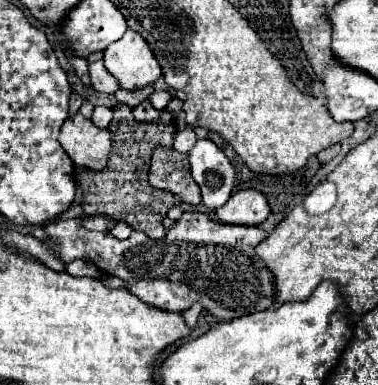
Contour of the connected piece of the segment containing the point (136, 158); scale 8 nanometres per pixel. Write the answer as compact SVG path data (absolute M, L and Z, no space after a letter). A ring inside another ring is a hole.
M116 105L112 107L112 125L108 131L112 135L112 151L108 157L108 167L104 171L92 171L84 167L76 167L74 179L84 191L82 209L86 215L106 215L116 221L128 223L132 229L146 233L152 239L164 237L166 229L162 227L162 217L176 203L176 197L170 191L156 189L148 183L148 167L150 155L156 145L170 147L174 139L174 119L166 111L160 113L160 121L154 123L138 123L132 115L132 107Z

